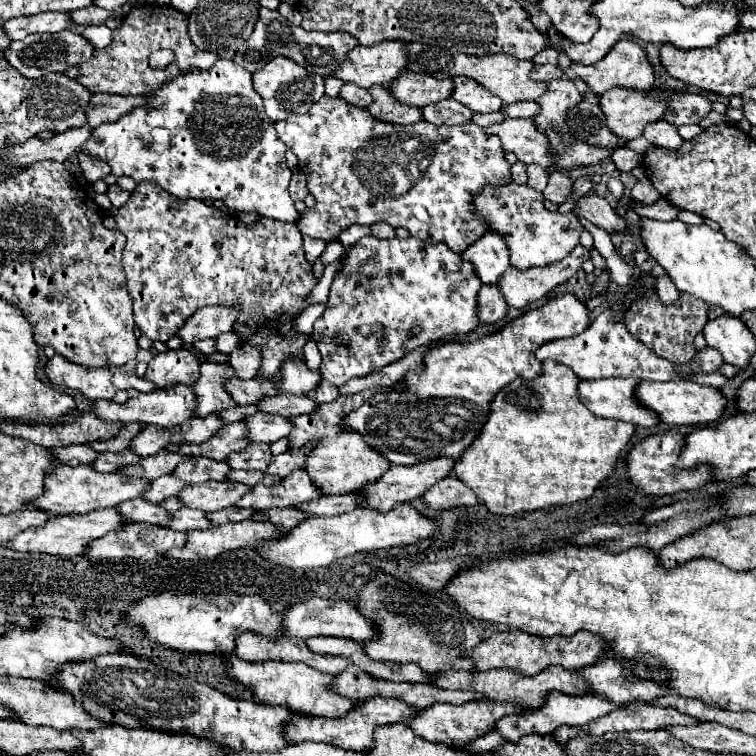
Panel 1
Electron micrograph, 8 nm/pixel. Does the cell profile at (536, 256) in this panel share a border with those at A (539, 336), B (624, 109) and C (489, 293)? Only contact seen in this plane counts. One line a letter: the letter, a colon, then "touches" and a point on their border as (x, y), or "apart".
A: apart
B: apart
C: apart

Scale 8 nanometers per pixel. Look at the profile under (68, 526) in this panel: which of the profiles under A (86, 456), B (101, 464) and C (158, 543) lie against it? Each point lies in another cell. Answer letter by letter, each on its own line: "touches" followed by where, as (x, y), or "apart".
A: apart
B: apart
C: touches (103, 536)

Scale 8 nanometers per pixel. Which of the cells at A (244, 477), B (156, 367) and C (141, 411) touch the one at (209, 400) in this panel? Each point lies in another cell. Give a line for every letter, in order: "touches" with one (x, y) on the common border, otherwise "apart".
A: apart
B: touches (198, 376)
C: touches (195, 401)

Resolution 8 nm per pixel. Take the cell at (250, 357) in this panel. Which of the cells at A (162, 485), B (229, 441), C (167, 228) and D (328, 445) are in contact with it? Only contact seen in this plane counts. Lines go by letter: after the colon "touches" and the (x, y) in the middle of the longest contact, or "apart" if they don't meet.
A: apart
B: apart
C: touches (259, 355)
D: apart

